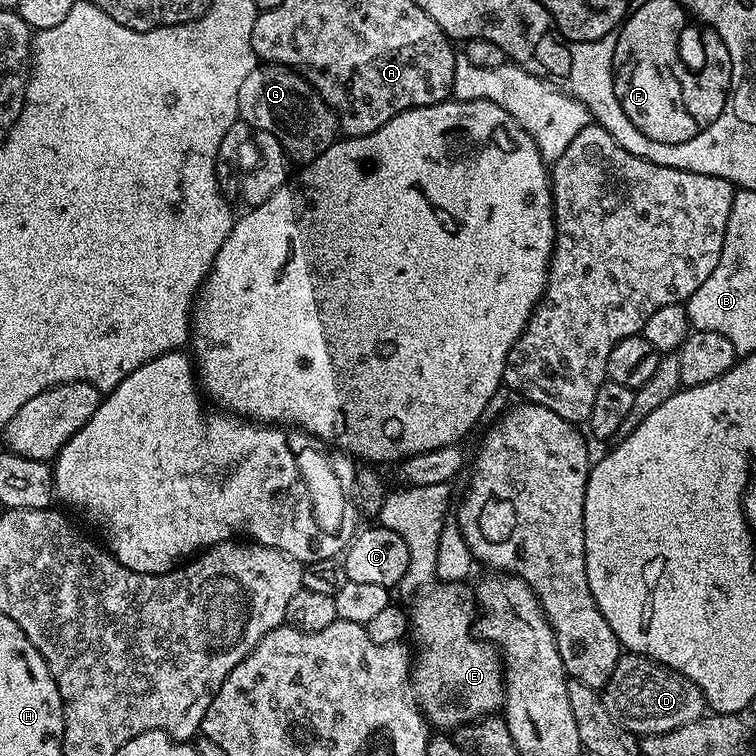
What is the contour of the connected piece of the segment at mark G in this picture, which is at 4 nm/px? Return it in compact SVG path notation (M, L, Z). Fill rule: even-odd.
M280 64L258 66L246 74L242 90L238 90L239 119L256 132L274 134L282 142L289 161L303 166L322 154L338 139L338 125L332 107L291 68Z

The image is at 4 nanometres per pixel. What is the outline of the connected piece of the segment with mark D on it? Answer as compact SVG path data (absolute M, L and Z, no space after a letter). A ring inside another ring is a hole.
M621 655L608 676L607 684L603 685L602 695L613 720L627 732L637 733L641 737L686 726L686 722L694 722L706 712L702 690L694 686L690 678L670 670L649 656Z

